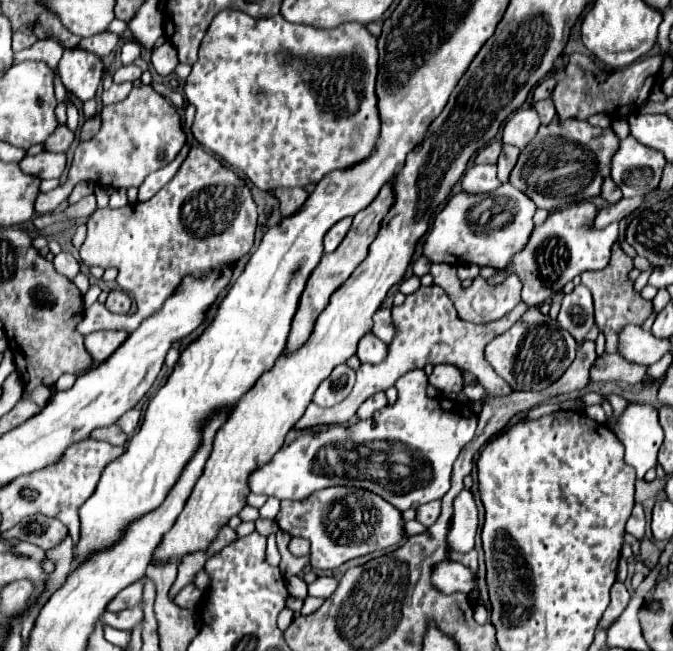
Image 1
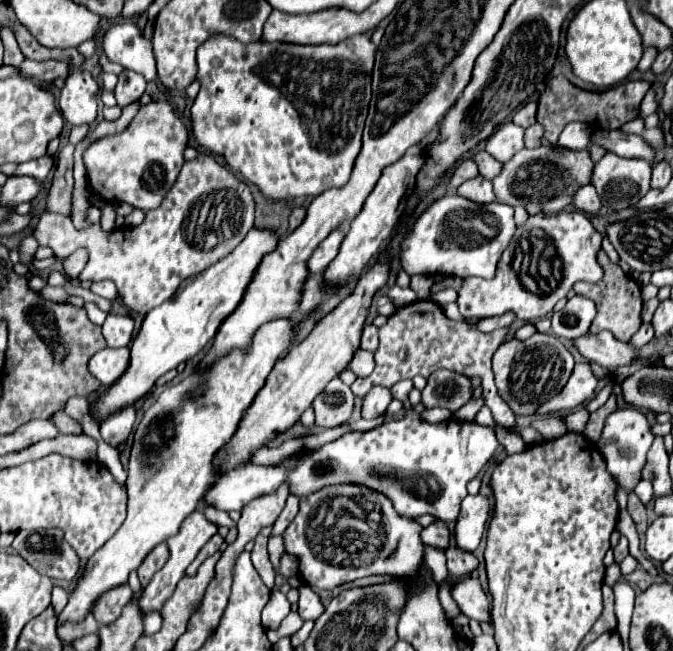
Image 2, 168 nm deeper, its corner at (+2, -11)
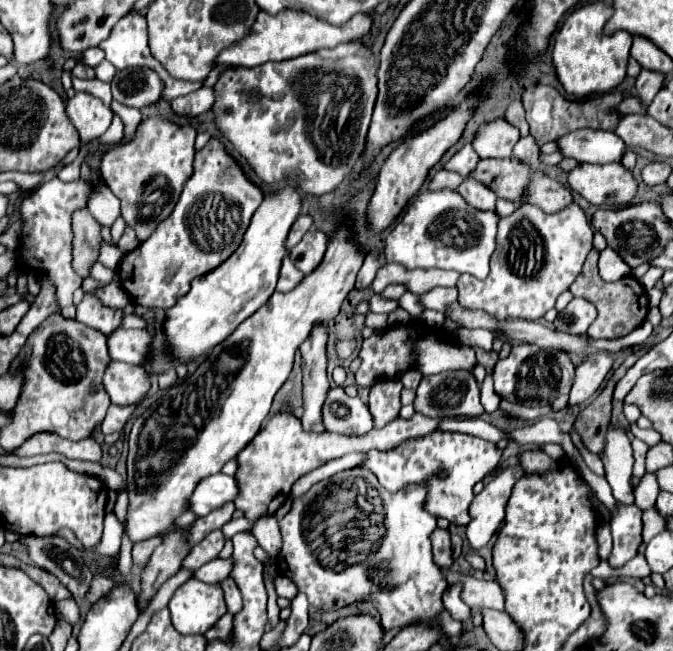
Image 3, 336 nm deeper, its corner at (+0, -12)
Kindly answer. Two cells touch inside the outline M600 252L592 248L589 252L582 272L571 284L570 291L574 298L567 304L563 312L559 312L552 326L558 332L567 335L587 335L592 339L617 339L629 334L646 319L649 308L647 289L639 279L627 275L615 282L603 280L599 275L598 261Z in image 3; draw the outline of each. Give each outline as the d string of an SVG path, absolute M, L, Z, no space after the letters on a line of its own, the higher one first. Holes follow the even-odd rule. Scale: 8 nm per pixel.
M592 248L584 262L582 272L571 284L570 291L574 297L589 300L598 312L595 321L587 329L587 335L591 339L617 339L629 334L645 321L648 310L650 310L648 290L642 286L639 279L637 280L631 275L620 278L615 282L603 280L599 275L599 256L599 250Z
M574 297L563 312L559 312L552 326L558 332L567 335L583 335L595 321L597 311L593 303L583 298Z

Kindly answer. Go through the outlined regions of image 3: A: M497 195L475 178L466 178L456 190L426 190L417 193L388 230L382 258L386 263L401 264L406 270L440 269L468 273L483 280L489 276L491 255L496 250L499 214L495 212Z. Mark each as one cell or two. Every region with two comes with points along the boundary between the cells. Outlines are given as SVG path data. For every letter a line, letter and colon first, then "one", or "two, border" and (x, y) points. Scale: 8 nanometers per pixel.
A: two, border (456, 190), (471, 206), (480, 210), (493, 210)

